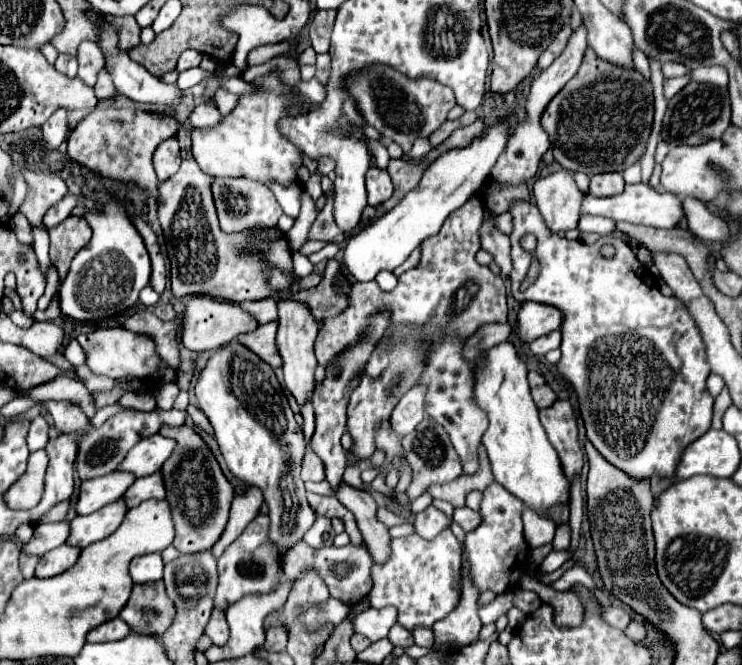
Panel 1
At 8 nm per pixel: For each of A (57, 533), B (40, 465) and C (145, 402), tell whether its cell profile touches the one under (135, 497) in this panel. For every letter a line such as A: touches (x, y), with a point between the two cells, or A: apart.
A: apart
B: apart
C: apart

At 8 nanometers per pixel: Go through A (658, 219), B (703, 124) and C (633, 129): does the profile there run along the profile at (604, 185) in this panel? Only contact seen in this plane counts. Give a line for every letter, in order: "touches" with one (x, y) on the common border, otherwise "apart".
A: touches (607, 196)
B: apart
C: touches (606, 172)

